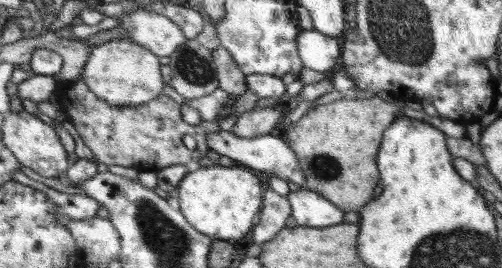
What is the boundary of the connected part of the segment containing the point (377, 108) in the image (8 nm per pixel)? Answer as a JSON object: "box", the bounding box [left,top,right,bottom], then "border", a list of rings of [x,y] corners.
{"box":[287,96,404,211],"border":[[[346,96],[309,110],[287,131],[288,145],[298,156],[306,176],[306,189],[318,192],[336,207],[359,211],[372,199],[380,182],[376,169],[376,153],[382,149],[384,131],[396,120],[404,102],[382,101],[378,96],[360,99]]]}

